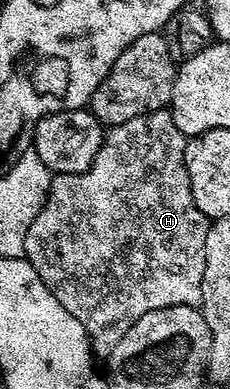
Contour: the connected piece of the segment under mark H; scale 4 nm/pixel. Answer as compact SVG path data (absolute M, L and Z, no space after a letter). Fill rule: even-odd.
M168 109L156 110L143 116L135 116L135 120L127 120L118 126L108 127L104 131L101 147L87 172L82 174L53 174L49 180L49 191L45 197L43 208L39 216L27 228L27 240L25 241L24 257L33 265L35 272L47 284L49 291L83 324L85 334L89 337L91 349L94 355L107 356L119 344L123 332L139 320L139 316L147 316L147 312L155 312L159 308L171 308L172 306L196 306L201 304L201 289L203 288L203 268L205 267L205 249L207 248L207 232L210 219L195 208L195 200L191 196L191 180L187 176L187 164L185 163L184 134L175 128L175 120Z

